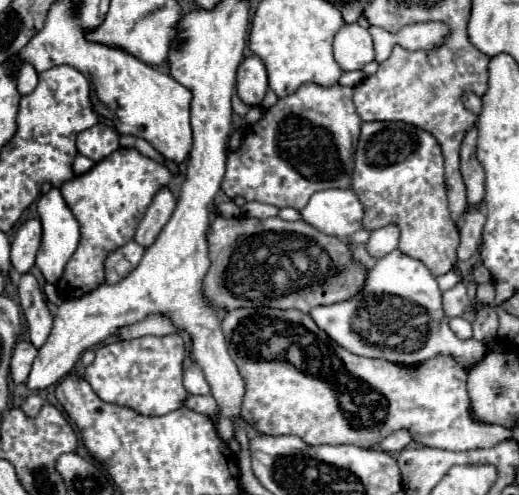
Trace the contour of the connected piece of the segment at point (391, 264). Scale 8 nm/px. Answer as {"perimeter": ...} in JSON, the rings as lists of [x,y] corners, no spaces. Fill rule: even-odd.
{"perimeter":[[[398,250],[386,254],[376,266],[368,272],[364,288],[350,300],[316,306],[310,310],[314,322],[342,348],[352,354],[366,358],[384,358],[394,364],[416,366],[436,356],[452,356],[466,370],[474,368],[486,354],[488,348],[484,342],[468,338],[460,340],[450,328],[448,318],[442,312],[440,288],[436,278],[430,276],[428,268]],[[366,296],[366,340],[360,330],[354,328],[356,314],[364,308]]]}

